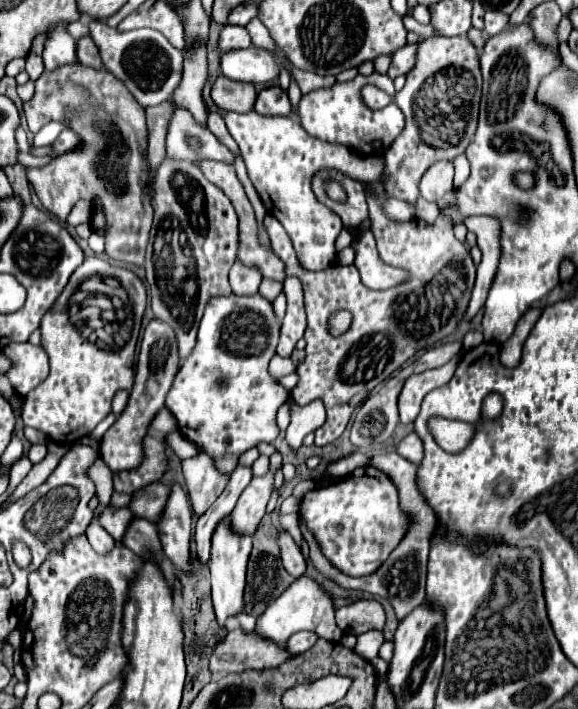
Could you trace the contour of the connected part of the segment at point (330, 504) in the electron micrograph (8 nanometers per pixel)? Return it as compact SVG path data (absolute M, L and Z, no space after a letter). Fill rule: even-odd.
M371 465L352 471L336 485L310 491L302 499L300 515L306 519L324 555L354 577L374 573L410 529L394 481Z

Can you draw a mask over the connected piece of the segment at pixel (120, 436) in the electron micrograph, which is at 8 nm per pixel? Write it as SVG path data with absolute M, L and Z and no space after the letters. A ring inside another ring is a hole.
M150 321L150 325L144 331L138 365L136 365L136 379L134 387L130 391L130 399L122 415L116 419L116 423L106 431L106 435L100 441L100 459L108 465L110 471L132 471L142 465L144 461L144 437L148 433L148 427L158 415L158 411L164 407L166 393L172 387L172 381L178 371L178 345L174 331L168 325L162 325L162 321Z

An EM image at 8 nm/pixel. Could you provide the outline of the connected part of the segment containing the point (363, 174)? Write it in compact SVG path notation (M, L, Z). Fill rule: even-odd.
M226 111L224 121L240 147L248 177L262 197L266 211L284 225L300 263L304 263L308 271L322 271L330 267L330 263L336 261L336 237L342 231L342 221L314 197L312 177L322 169L336 169L356 181L376 181L384 171L384 159L360 157L340 145L322 145L322 141L314 141L314 137L310 137L294 117Z

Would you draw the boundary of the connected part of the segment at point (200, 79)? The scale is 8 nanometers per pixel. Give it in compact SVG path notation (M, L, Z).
M194 49L190 57L184 57L184 77L174 91L174 101L186 105L202 125L206 125L206 107L202 101L202 87L206 81L206 49Z

